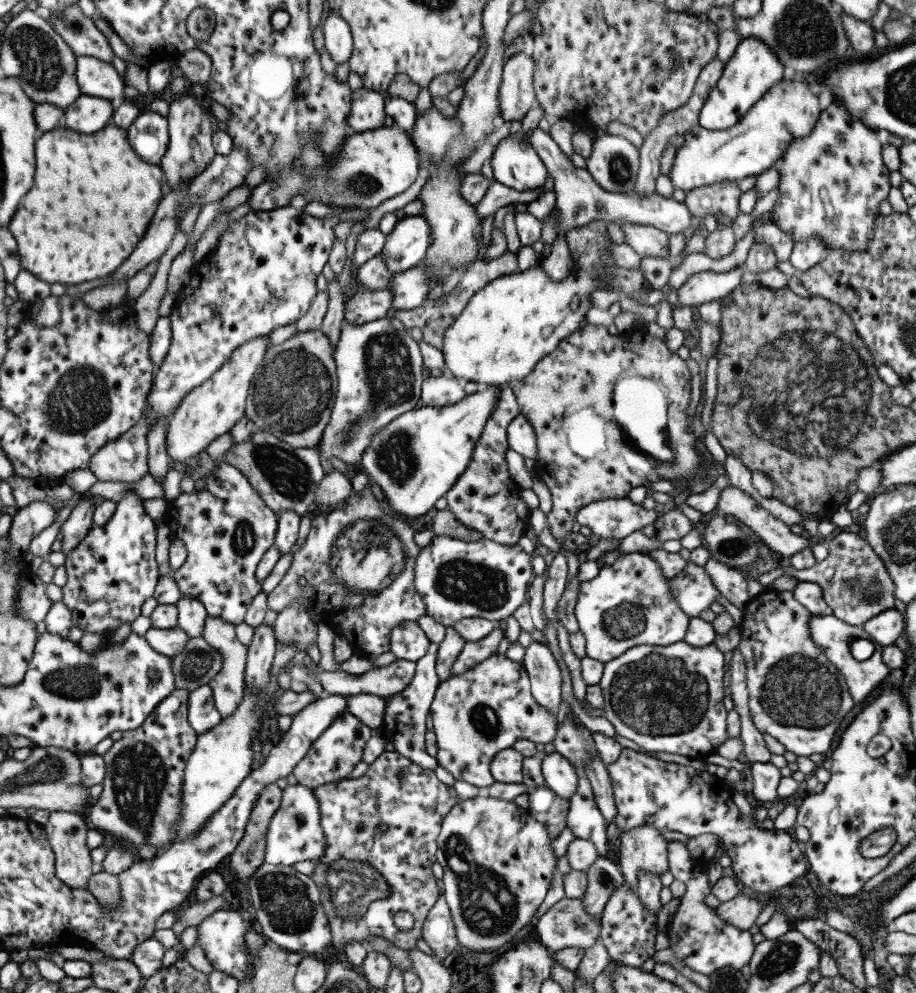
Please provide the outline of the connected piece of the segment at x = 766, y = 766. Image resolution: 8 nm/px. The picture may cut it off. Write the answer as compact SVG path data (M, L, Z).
M769 761L750 763L751 795L762 806L775 804L777 798L776 788L780 779L779 769Z

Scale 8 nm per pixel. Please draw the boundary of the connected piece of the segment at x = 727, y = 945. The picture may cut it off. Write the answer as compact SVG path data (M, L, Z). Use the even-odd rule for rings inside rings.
M677 840L666 842L666 855L667 869L671 876L686 886L686 891L679 898L680 903L667 926L668 949L675 955L678 962L683 962L685 966L707 976L722 966L732 966L740 970L742 966L748 964L754 951L755 945L751 941L752 933L723 922L715 914L714 909L701 902L704 896L710 893L705 862L689 858L685 844Z

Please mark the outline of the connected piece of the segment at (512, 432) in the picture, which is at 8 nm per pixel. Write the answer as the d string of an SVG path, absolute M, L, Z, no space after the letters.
M517 415L506 426L508 448L523 458L535 459L537 456L534 428L523 415Z

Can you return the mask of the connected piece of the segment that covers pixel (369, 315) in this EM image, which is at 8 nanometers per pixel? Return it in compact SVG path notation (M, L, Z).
M356 282L356 289L344 305L344 322L362 323L384 318L391 308L392 294L389 289L365 290Z

